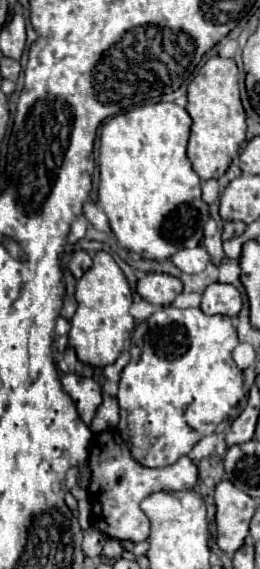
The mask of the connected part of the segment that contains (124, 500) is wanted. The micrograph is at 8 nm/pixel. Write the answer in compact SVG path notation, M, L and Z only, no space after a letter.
M103 430L95 434L89 446L87 466L91 470L91 482L87 486L89 504L91 504L91 522L107 538L143 542L149 538L149 520L141 510L141 502L155 492L177 492L193 488L197 484L197 466L187 458L179 458L171 466L147 468L133 460L127 444L121 440L119 432Z

